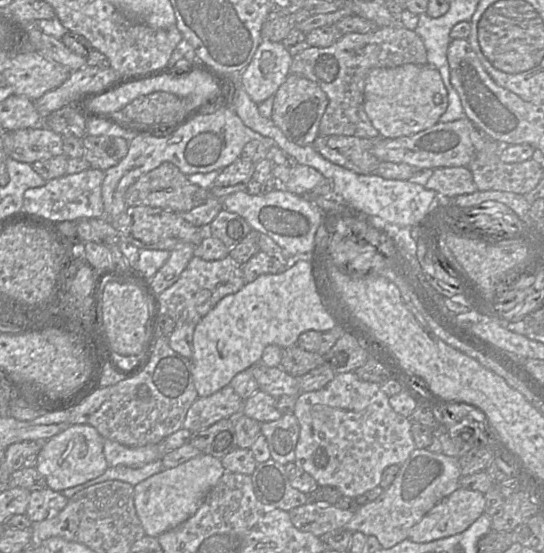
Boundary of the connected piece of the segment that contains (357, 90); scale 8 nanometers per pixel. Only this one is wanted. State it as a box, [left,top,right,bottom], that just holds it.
[290,23,428,137]

